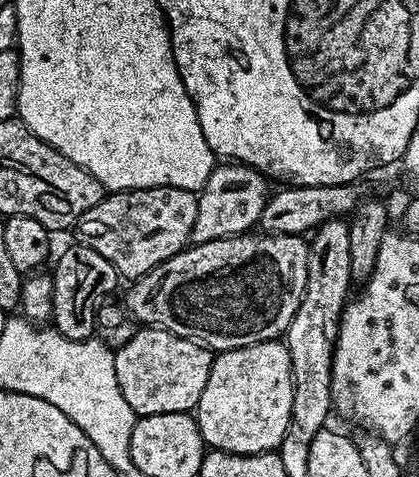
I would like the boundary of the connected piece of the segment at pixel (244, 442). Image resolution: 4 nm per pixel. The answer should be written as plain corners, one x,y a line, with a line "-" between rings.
281,340
261,341
248,347
228,349
219,352
214,358
214,366
208,375
208,387
204,387
204,395
200,395
200,403
196,410
196,420
200,427
200,435
203,442
210,449
223,449
229,453
269,453
277,450
278,445
284,439
284,431
288,431
288,423
292,415
292,359
288,355
285,344

